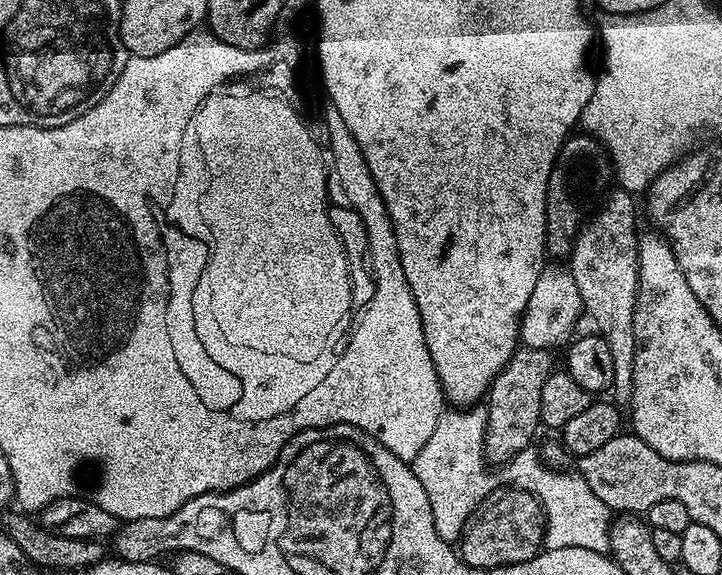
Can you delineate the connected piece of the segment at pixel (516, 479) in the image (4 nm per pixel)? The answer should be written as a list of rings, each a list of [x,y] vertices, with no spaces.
[[[532,446],[524,448],[513,460],[503,465],[499,472],[505,485],[528,491],[540,501],[544,510],[543,547],[578,546],[582,550],[607,553],[612,542],[613,513],[590,490],[581,475],[572,470],[555,472],[557,469],[545,463],[541,453],[534,449]]]

